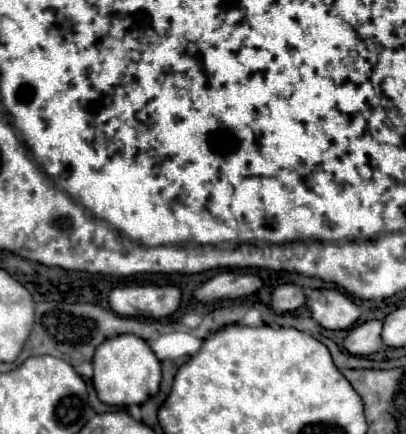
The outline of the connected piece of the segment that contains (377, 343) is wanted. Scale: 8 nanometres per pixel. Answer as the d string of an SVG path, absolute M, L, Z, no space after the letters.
M365 321L355 325L343 341L343 347L351 355L371 355L381 347L381 321Z

